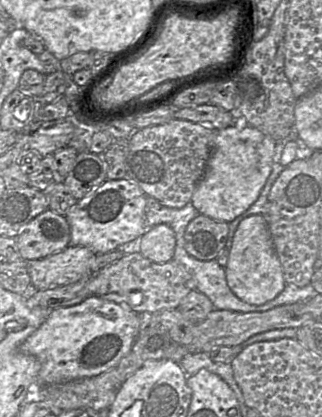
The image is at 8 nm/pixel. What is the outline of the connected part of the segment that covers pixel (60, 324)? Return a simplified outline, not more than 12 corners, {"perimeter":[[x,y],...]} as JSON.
{"perimeter":[[125,303],[50,310],[20,345],[43,385],[116,366],[139,335]]}

